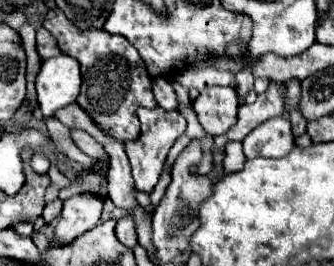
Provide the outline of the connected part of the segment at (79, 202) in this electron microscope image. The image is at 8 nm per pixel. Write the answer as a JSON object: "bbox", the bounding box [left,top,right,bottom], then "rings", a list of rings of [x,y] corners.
{"bbox":[55,193,105,245],"rings":[[[79,193],[63,201],[61,219],[55,227],[55,241],[65,245],[81,233],[93,229],[101,219],[103,203],[105,199],[99,193]]]}

